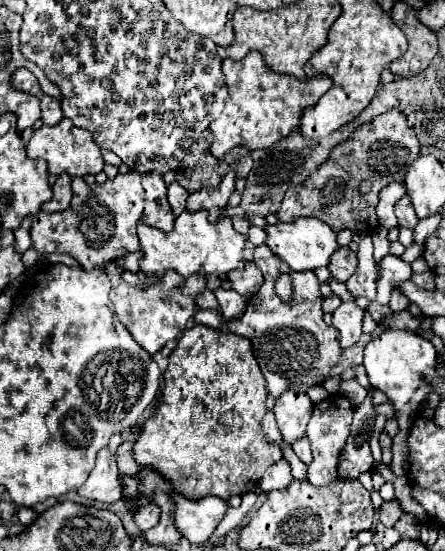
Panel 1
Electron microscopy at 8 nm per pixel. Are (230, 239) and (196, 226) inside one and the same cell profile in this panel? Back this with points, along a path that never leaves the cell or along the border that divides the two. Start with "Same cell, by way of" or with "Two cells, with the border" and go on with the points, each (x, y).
Same cell, by way of (212, 240)

